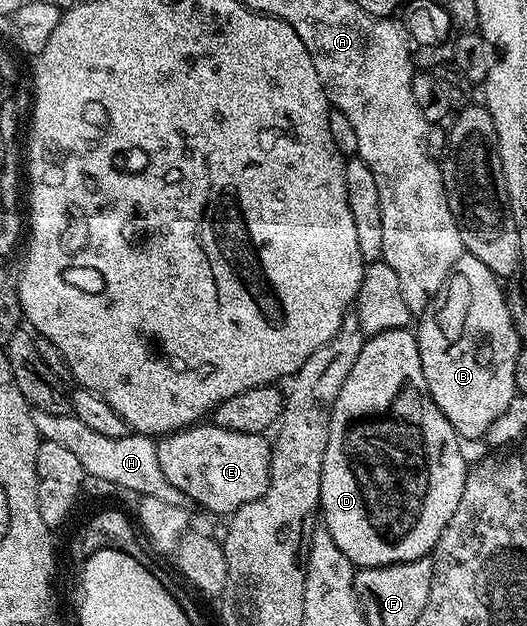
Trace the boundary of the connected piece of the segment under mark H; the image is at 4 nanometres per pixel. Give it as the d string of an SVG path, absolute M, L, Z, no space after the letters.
M34 412L36 430L42 440L56 442L67 450L72 450L72 455L80 462L86 471L87 477L103 480L106 484L115 484L118 488L131 488L138 492L139 497L151 496L160 498L163 502L185 505L187 498L183 492L176 490L168 478L164 478L164 470L160 470L158 450L155 441L148 436L131 434L124 438L107 438L104 434L96 434L89 426L84 426L80 418L73 414L57 416Z

